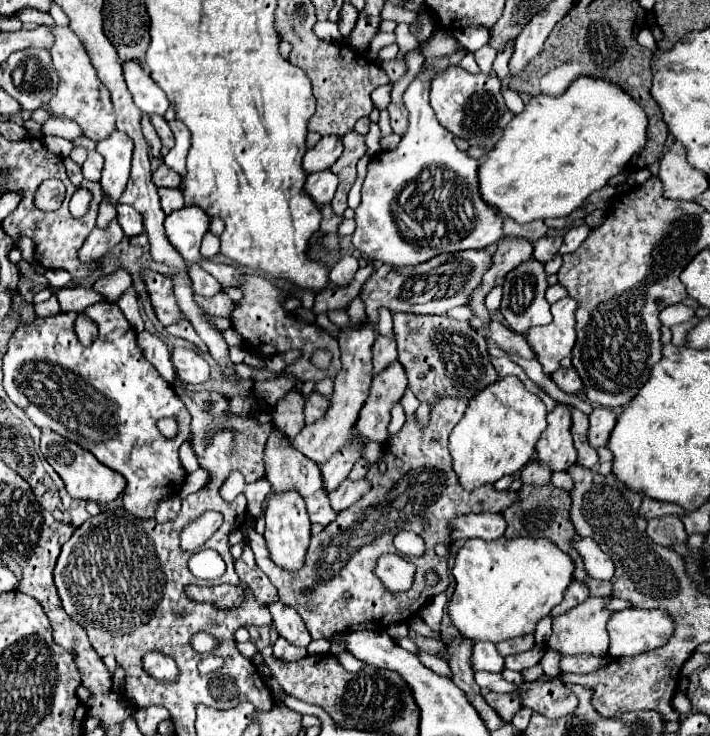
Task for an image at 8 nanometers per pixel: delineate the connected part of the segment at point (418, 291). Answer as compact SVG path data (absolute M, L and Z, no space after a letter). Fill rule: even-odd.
M483 249L437 255L415 267L383 265L361 287L363 303L367 307L367 319L371 323L377 323L381 307L387 307L391 313L399 311L413 315L443 315L449 309L467 303L471 291L481 283L481 277L489 267L491 267L491 255L487 255ZM369 291L381 291L383 295L373 301L367 295Z

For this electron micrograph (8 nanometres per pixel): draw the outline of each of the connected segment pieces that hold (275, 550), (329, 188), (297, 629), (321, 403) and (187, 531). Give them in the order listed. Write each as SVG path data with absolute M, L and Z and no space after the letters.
M295 491L273 493L267 501L265 521L267 525L265 525L263 537L273 563L285 571L299 571L301 565L305 565L305 553L311 539L311 521L305 509L305 501Z
M321 171L321 173L311 173L305 181L305 193L311 197L315 205L327 205L331 203L335 189L337 189L337 175L331 171Z
M277 601L277 603L269 605L269 613L273 617L273 623L275 623L279 635L283 635L289 643L293 643L297 647L307 647L311 643L311 635L305 627L303 619L295 613L293 607L287 607Z
M313 393L311 397L305 399L305 423L313 423L315 419L319 419L329 407L329 401L325 397L321 397L319 393Z
M205 511L201 517L181 529L181 547L187 551L195 551L219 529L219 525L221 515L217 511Z

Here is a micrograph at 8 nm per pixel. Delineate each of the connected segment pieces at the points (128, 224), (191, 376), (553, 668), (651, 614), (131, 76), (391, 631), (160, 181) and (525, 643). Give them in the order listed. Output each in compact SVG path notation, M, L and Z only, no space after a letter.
M117 205L117 221L119 221L125 237L143 233L143 217L129 205Z
M185 347L173 349L171 361L173 361L173 367L175 367L177 375L189 385L201 385L209 379L207 361L191 349L185 349Z
M546 648L540 661L544 674L551 677L558 676L560 673L559 663L561 658L561 655L557 651Z
M623 609L615 611L611 619L607 621L607 633L611 639L609 655L611 657L623 657L623 655L637 655L651 649L657 649L667 643L667 639L673 633L673 619L667 613L661 613L657 609Z
M131 59L131 61L123 63L123 77L125 77L127 89L133 95L135 105L145 115L151 115L151 113L165 115L165 111L169 109L169 101L167 101L165 93L161 91L161 87L143 69L139 59Z
M393 623L386 628L386 633L395 640L408 636L409 626L407 623Z
M159 165L157 167L157 171L153 173L153 183L157 185L157 187L179 187L179 183L181 183L181 177L173 171L173 169L169 169L167 165Z
M525 635L525 637L517 637L517 639L509 639L509 641L501 641L497 643L497 651L501 653L501 657L507 655L515 655L515 653L523 653L527 649L531 649L535 645L535 637L533 635Z

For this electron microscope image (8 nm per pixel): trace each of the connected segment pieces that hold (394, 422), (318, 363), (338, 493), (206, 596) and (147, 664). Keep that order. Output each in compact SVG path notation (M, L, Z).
M397 403L391 411L391 423L389 423L389 435L397 435L397 431L403 427L405 423L405 415L401 409L401 403Z
M319 349L313 353L313 357L311 357L311 361L313 361L313 365L317 367L317 369L321 369L321 371L325 371L330 365L332 358L332 354L328 350Z
M347 479L347 481L341 483L333 493L329 493L333 511L339 513L339 511L347 509L349 505L353 505L353 503L357 501L357 497L363 497L369 489L371 489L371 485L369 485L367 479L359 479L359 481Z
M215 585L215 587L187 587L187 595L195 601L205 601L205 603L215 603L217 607L229 609L237 607L243 601L243 593L235 585Z
M149 651L149 653L145 653L145 657L143 657L143 669L151 677L155 677L159 681L165 681L165 683L173 683L177 679L177 673L179 673L177 663L173 661L173 657L169 657L169 655L161 653L161 651Z

